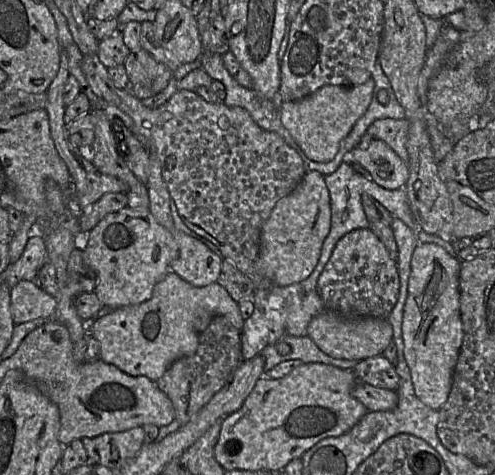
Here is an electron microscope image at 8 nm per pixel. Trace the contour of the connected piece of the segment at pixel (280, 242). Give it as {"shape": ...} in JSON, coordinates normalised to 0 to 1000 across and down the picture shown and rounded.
{"shape":[[[620,360],[596,398],[558,427],[529,476],[527,573],[558,602],[584,602],[620,587],[644,547],[667,476],[667,413],[655,371],[642,360]]]}

